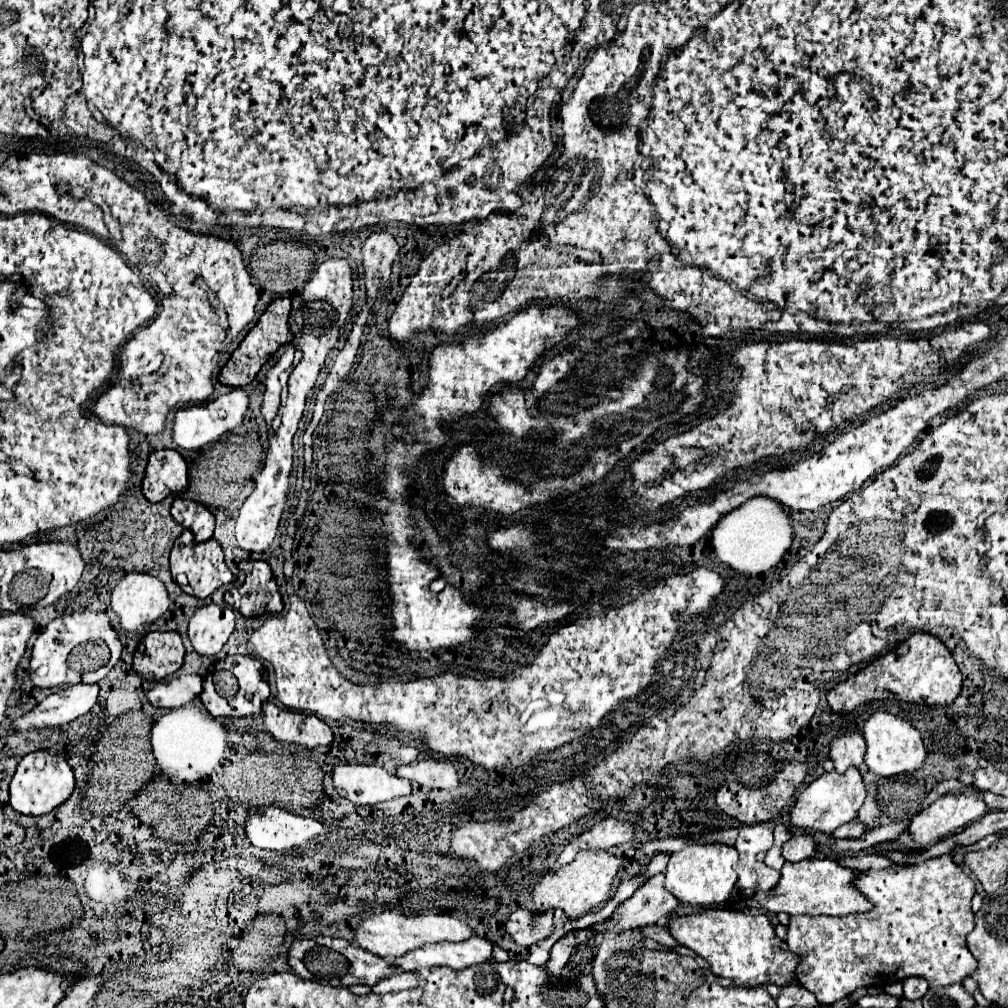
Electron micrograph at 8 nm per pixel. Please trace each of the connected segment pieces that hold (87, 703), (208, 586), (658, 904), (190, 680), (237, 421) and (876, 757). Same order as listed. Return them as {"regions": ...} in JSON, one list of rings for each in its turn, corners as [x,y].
{"regions":[[[[74,684],[44,698],[34,710],[12,720],[14,732],[64,726],[86,714],[98,698],[98,684]]],[[[184,530],[182,536],[174,542],[174,548],[170,552],[170,572],[172,572],[172,578],[176,578],[178,574],[186,574],[188,582],[182,584],[180,588],[186,594],[196,596],[196,598],[208,598],[216,588],[232,582],[232,572],[228,570],[228,566],[224,562],[220,544],[216,540],[206,540],[206,542],[198,544],[198,542],[194,542],[192,532],[188,532],[188,530]]],[[[658,874],[644,882],[628,900],[618,904],[616,912],[606,918],[602,926],[594,924],[592,932],[598,934],[602,928],[616,928],[616,932],[640,930],[672,914],[678,904],[680,902],[664,888],[664,874]]],[[[198,674],[174,676],[166,682],[158,682],[152,690],[148,690],[148,700],[154,708],[180,708],[200,696],[202,682],[204,678]]],[[[236,388],[230,394],[218,396],[206,404],[188,406],[184,410],[178,410],[176,418],[174,418],[174,442],[184,450],[200,450],[208,444],[214,444],[224,434],[232,432],[236,426],[240,426],[244,422],[244,414],[248,410],[248,404],[250,404],[248,394],[242,388]]],[[[876,712],[868,718],[868,722],[864,724],[864,740],[866,740],[864,762],[870,772],[874,772],[882,778],[918,770],[918,768],[922,768],[922,764],[928,756],[928,750],[922,742],[920,732],[910,722],[906,722],[894,714],[888,714],[888,712]]]]}

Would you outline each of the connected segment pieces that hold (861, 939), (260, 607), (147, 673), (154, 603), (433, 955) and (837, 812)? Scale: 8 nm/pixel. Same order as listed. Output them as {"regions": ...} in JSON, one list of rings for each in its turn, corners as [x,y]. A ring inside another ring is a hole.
{"regions":[[[[944,854],[944,856],[938,856],[938,858],[932,858],[932,860],[926,860],[922,864],[914,864],[914,866],[892,866],[892,868],[886,868],[886,870],[866,870],[864,876],[860,876],[856,880],[856,886],[860,888],[860,892],[864,892],[864,896],[868,900],[874,902],[874,908],[870,912],[862,912],[862,914],[852,914],[852,916],[844,916],[844,918],[832,918],[832,916],[792,916],[790,918],[790,924],[788,924],[788,938],[786,938],[786,944],[792,952],[800,954],[802,956],[802,962],[800,966],[796,968],[796,976],[800,980],[800,984],[804,988],[808,988],[810,992],[814,992],[814,996],[818,998],[818,1002],[822,1004],[832,1004],[844,996],[848,996],[850,992],[854,992],[856,988],[862,988],[862,986],[886,986],[886,984],[892,984],[892,982],[902,982],[906,976],[922,976],[928,980],[928,984],[932,988],[936,986],[952,986],[956,982],[962,982],[964,978],[970,976],[972,970],[976,970],[978,962],[976,958],[972,956],[972,952],[968,950],[966,946],[966,936],[972,932],[974,928],[974,912],[970,908],[970,900],[972,896],[976,894],[974,890],[974,880],[970,876],[966,876],[954,862],[952,862],[952,856],[950,854]]],[[[238,564],[238,580],[245,580],[242,586],[234,587],[224,595],[224,602],[231,606],[233,609],[239,611],[245,617],[256,617],[265,614],[269,611],[270,613],[280,612],[283,609],[283,602],[281,597],[279,599],[273,598],[272,594],[263,588],[259,580],[274,580],[272,576],[272,570],[268,564],[254,564],[250,566],[254,570],[248,570],[246,574],[246,566],[244,564]]],[[[150,632],[134,654],[134,672],[146,680],[156,682],[172,676],[182,668],[184,644],[178,632]]],[[[126,574],[112,590],[112,610],[120,626],[128,632],[156,622],[168,612],[168,606],[170,598],[166,586],[150,574]]],[[[472,936],[464,942],[442,942],[424,946],[418,950],[408,952],[402,958],[394,960],[394,966],[400,970],[420,972],[430,968],[452,968],[452,970],[464,970],[474,964],[484,964],[492,960],[492,942],[480,936]]],[[[848,768],[846,774],[834,772],[824,772],[820,778],[816,778],[794,802],[790,808],[790,826],[804,830],[804,832],[834,832],[836,828],[852,822],[858,816],[858,810],[864,802],[866,788],[862,782],[862,776],[856,768]]]]}

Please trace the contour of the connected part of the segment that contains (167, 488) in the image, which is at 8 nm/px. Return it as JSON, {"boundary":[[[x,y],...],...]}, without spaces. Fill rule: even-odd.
{"boundary":[[[154,450],[150,454],[142,492],[150,502],[160,502],[170,494],[188,488],[188,464],[176,450]]]}

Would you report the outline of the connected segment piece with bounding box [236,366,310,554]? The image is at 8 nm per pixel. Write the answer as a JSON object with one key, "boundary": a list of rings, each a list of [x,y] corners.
{"boundary":[[[274,366],[272,370],[268,370],[268,374],[266,374],[266,390],[264,390],[264,404],[262,404],[262,416],[264,416],[264,420],[266,420],[266,424],[268,424],[268,428],[270,428],[270,436],[268,436],[268,440],[270,440],[270,448],[268,448],[268,454],[266,454],[266,460],[264,460],[264,468],[262,468],[262,472],[260,472],[260,476],[256,478],[256,488],[254,488],[254,492],[246,498],[246,502],[244,502],[244,506],[240,508],[240,516],[238,516],[238,520],[236,520],[236,540],[238,540],[238,546],[242,548],[242,550],[246,550],[246,552],[250,552],[250,554],[262,554],[264,550],[268,550],[270,548],[270,544],[274,542],[274,538],[276,538],[276,532],[278,532],[278,524],[280,524],[280,518],[282,518],[282,512],[284,512],[284,506],[286,506],[286,496],[288,496],[288,492],[290,492],[290,472],[292,472],[292,456],[294,456],[294,446],[292,446],[292,438],[299,429],[300,422],[310,422],[310,421],[301,421],[304,409],[306,407],[306,402],[288,402],[288,400],[284,400],[282,398],[282,384],[280,384],[280,378],[278,378],[278,366]]]}

